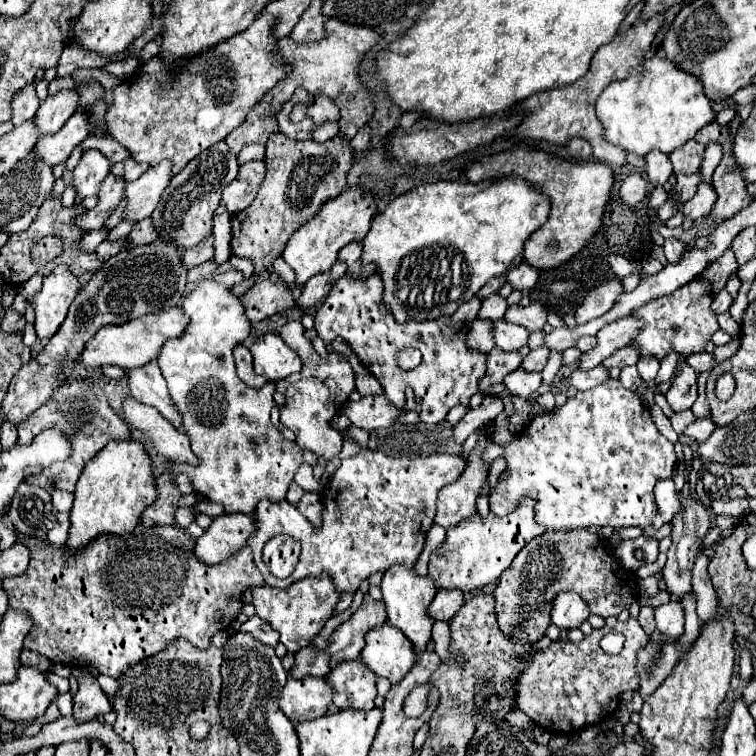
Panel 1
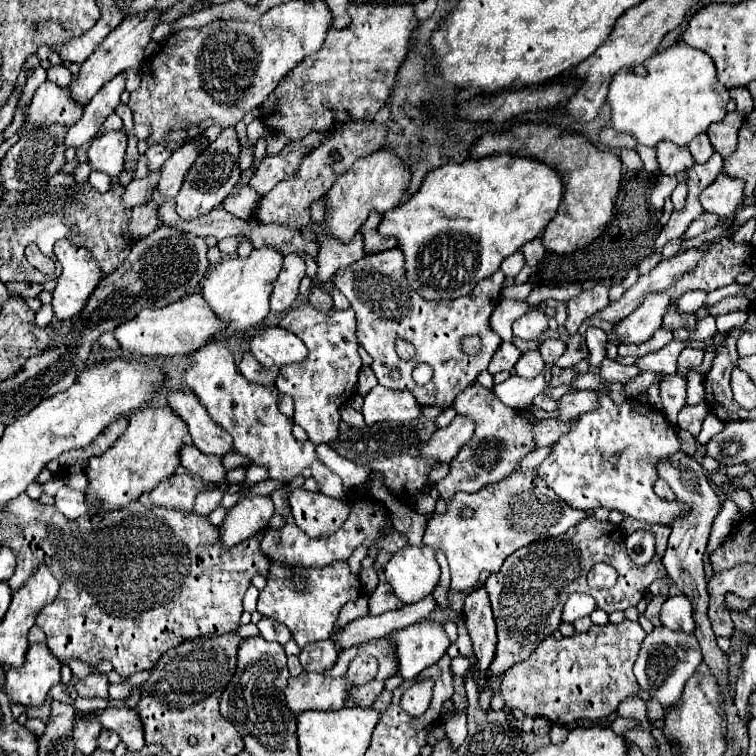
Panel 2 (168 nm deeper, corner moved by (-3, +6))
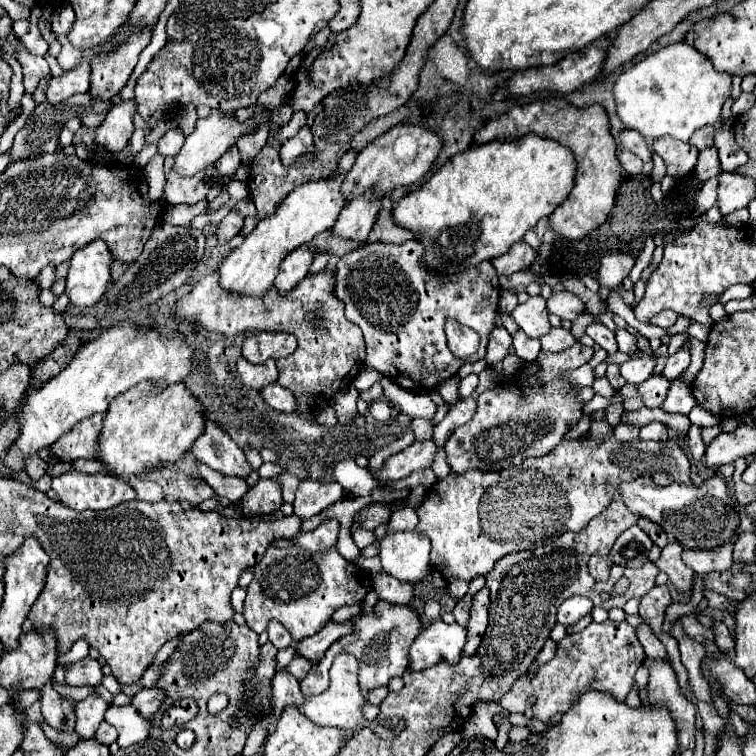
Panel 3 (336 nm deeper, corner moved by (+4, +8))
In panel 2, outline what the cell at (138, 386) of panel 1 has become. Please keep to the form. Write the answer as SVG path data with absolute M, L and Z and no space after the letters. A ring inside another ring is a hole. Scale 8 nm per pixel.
M171 392L167 404L175 410L177 416L181 416L187 422L193 444L203 454L215 454L223 458L233 450L233 438L213 422L209 412L201 406L201 402L193 394Z

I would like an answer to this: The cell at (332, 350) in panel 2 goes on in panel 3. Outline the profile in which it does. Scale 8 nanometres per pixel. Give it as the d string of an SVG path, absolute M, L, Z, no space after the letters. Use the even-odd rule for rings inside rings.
M332 272L306 276L298 286L280 296L272 288L264 298L228 294L218 286L218 274L204 276L190 294L176 302L176 318L194 322L200 328L216 334L240 334L248 330L280 330L290 332L298 340L294 354L276 361L280 378L278 384L288 388L296 398L296 412L314 418L316 410L326 406L332 396L352 384L354 376L364 366L364 338L356 324L344 318L344 302L334 294Z

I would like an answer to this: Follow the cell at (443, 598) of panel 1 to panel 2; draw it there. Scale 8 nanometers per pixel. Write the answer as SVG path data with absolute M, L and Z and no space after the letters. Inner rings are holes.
M427 596L421 602L407 604L405 608L395 610L395 612L385 612L381 616L369 614L369 616L357 618L357 620L349 622L347 626L343 626L341 630L337 630L333 634L333 642L337 644L339 650L345 650L349 646L357 646L357 644L363 644L363 642L369 642L375 638L385 638L393 630L401 630L401 628L407 628L409 624L425 620L433 610L435 610L435 600L431 596Z

